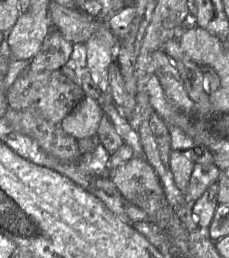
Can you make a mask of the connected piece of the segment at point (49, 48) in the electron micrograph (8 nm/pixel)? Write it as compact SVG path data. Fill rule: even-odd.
M57 28L50 30L40 51L29 61L27 69L35 73L58 70L67 64L72 51L73 43Z

